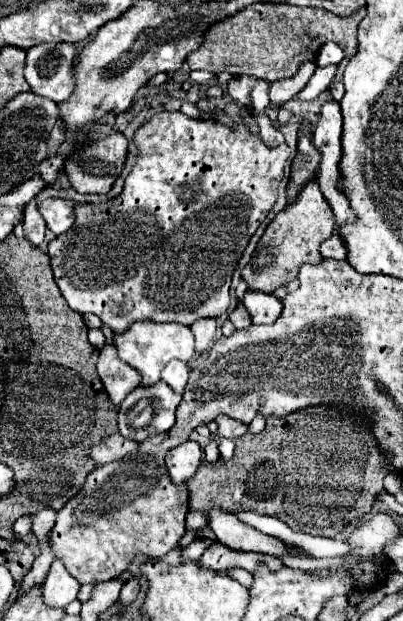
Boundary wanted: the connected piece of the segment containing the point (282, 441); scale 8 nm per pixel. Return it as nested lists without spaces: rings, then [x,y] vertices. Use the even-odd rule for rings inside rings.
[[[309,408],[285,418],[269,418],[261,434],[245,432],[235,440],[235,456],[229,462],[203,462],[195,476],[187,480],[187,488],[191,500],[189,506],[193,510],[201,510],[205,514],[213,506],[219,506],[223,512],[249,510],[275,516],[297,532],[333,538],[341,534],[347,524],[369,514],[375,498],[383,492],[385,476],[387,466],[371,434],[371,422],[357,420],[339,410]]]

